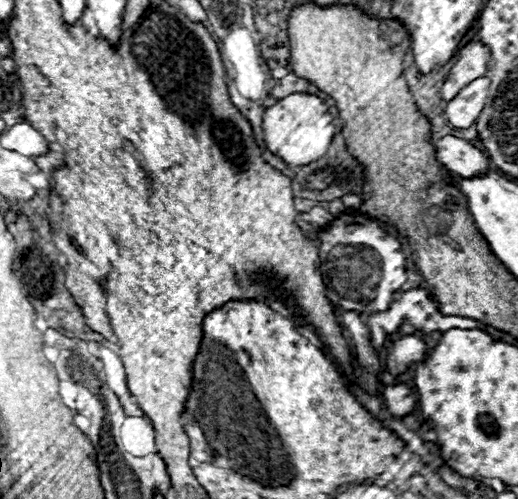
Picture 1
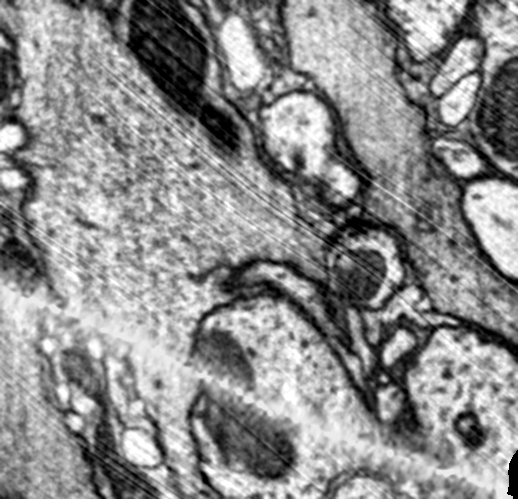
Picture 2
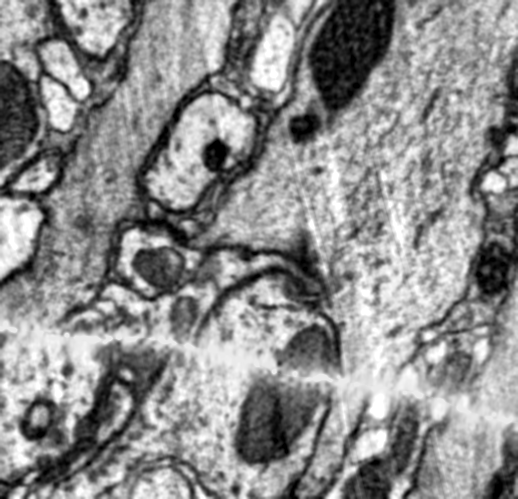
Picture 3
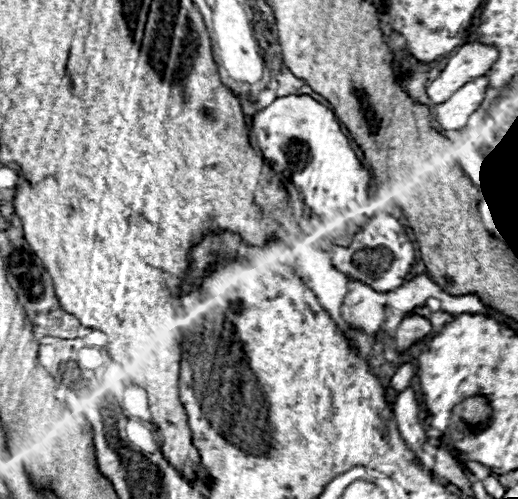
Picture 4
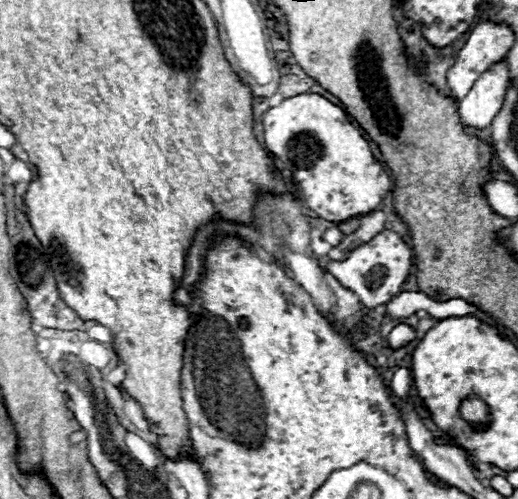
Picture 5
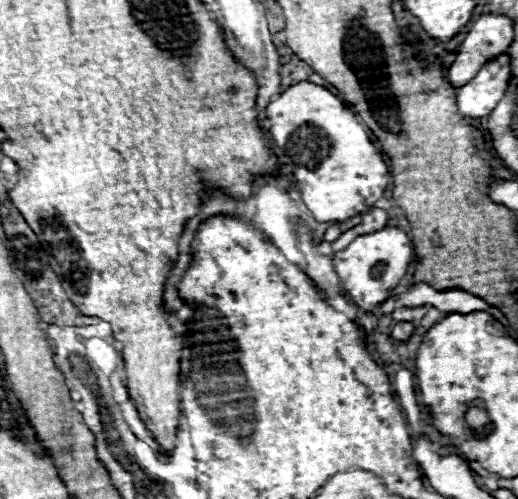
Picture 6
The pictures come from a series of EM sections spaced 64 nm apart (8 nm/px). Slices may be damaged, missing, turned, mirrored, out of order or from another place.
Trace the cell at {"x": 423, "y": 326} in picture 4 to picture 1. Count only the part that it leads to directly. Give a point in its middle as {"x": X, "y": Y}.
{"x": 474, "y": 374}

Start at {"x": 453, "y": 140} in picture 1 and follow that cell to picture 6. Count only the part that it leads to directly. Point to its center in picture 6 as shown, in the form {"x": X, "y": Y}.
{"x": 517, "y": 198}

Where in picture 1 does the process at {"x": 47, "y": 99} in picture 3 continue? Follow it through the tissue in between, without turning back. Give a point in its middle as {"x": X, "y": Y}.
{"x": 463, "y": 110}

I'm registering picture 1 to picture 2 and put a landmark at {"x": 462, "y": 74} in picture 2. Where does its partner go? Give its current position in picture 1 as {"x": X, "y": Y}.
{"x": 472, "y": 77}

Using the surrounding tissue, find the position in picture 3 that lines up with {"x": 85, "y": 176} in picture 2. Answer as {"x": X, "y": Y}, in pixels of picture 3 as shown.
{"x": 421, "y": 184}

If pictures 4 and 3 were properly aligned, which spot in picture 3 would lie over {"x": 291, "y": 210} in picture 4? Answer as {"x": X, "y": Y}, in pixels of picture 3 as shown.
{"x": 222, "y": 209}

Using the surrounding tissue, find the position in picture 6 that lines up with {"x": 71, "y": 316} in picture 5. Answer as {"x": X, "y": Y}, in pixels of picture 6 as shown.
{"x": 74, "y": 312}

